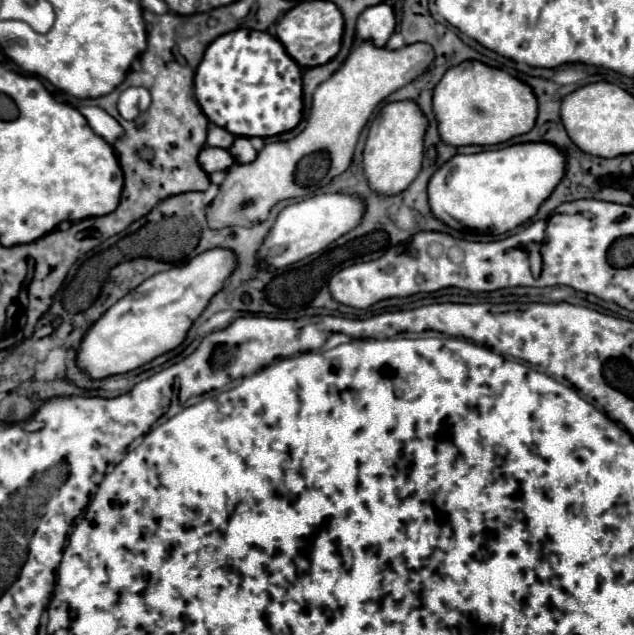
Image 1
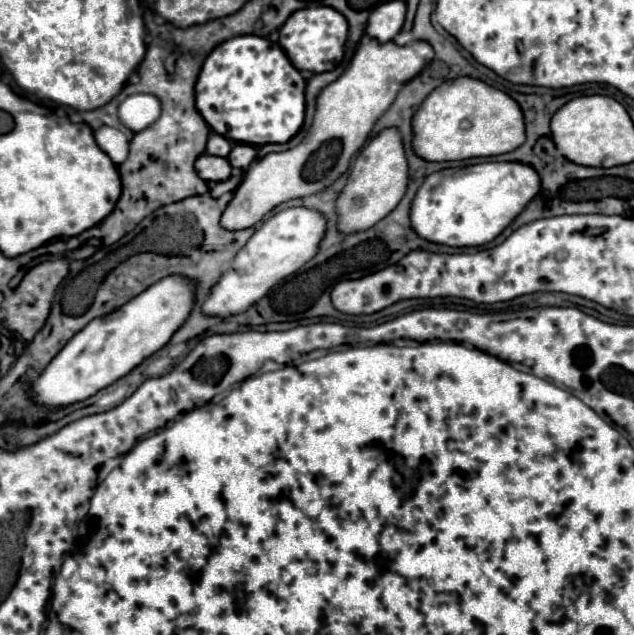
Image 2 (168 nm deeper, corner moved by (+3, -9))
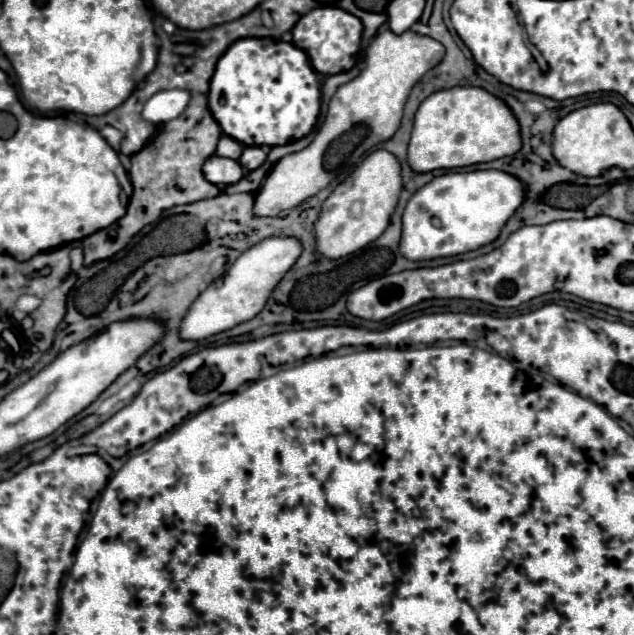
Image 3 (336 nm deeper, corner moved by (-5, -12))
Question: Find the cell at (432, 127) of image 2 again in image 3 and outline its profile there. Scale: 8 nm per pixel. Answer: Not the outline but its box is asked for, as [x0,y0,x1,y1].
[408,87,520,173]

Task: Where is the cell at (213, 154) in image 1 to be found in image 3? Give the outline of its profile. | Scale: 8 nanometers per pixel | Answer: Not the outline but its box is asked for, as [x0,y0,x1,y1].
[204,155,242,187]

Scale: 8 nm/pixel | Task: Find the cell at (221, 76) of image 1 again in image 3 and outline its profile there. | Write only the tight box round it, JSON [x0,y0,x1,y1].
[208,39,320,145]

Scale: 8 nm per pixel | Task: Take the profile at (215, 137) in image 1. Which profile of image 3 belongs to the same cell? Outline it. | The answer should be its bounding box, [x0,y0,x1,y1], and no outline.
[216,135,242,159]

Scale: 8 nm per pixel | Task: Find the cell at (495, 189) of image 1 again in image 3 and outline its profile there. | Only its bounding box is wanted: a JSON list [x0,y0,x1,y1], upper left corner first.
[400,171,524,261]

